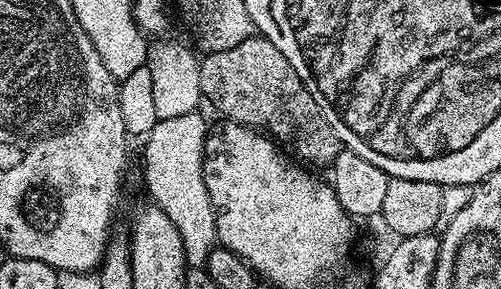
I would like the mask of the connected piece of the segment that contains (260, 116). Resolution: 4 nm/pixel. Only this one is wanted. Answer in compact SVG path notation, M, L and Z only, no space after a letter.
M263 37L247 39L234 49L222 49L222 53L205 54L200 59L200 93L225 115L227 122L240 123L271 137L301 164L327 168L342 149L330 121L318 109L318 101L310 97L302 77L294 73L294 65Z

